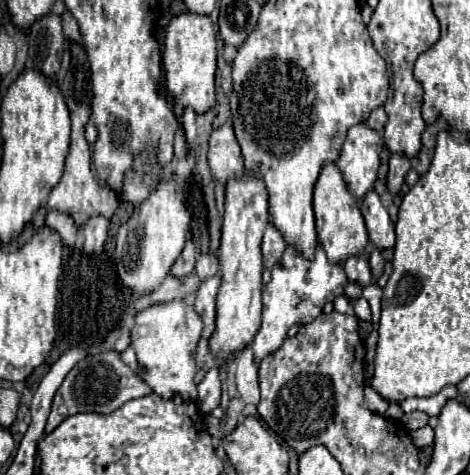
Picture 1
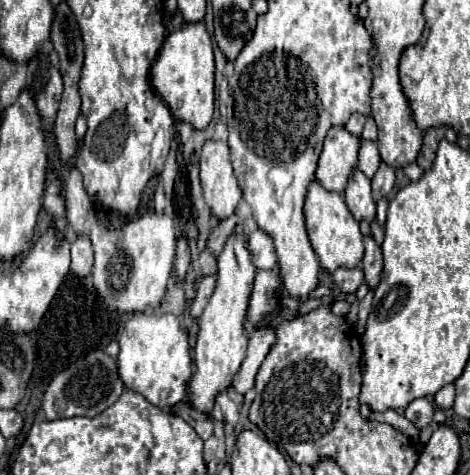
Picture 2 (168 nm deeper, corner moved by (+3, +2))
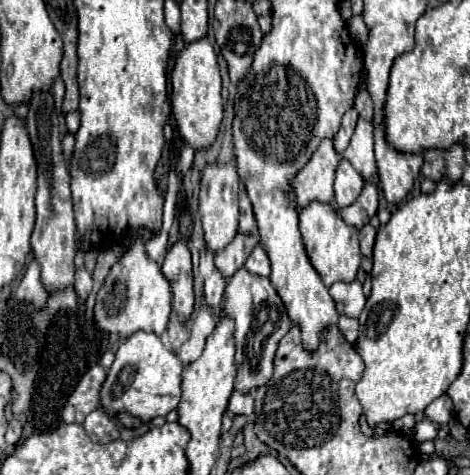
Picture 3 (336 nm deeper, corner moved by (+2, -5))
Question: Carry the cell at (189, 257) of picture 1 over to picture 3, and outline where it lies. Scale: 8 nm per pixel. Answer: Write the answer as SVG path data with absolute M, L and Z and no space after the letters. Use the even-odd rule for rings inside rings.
M176 241L164 261L162 261L162 273L170 281L172 293L174 293L174 313L178 315L180 323L184 325L194 307L194 291L192 291L192 261L190 251L184 241Z

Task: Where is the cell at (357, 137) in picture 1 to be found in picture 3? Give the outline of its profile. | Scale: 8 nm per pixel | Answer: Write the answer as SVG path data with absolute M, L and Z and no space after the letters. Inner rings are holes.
M324 139L310 161L300 169L292 181L292 193L296 197L296 207L302 209L312 201L332 203L334 201L334 167L338 167L338 159L342 159L330 139Z

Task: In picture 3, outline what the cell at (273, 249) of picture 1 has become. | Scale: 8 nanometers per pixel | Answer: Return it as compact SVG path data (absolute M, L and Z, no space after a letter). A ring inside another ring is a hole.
M258 245L252 253L250 253L250 259L246 259L246 265L244 265L250 273L256 273L260 277L268 277L270 275L270 259L264 251L262 245Z

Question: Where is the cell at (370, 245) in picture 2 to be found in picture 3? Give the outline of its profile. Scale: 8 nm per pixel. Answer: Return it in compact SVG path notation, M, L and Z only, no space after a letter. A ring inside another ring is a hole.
M368 223L360 229L360 249L362 249L362 255L366 257L372 257L372 247L374 247L374 237L376 237L376 229Z

